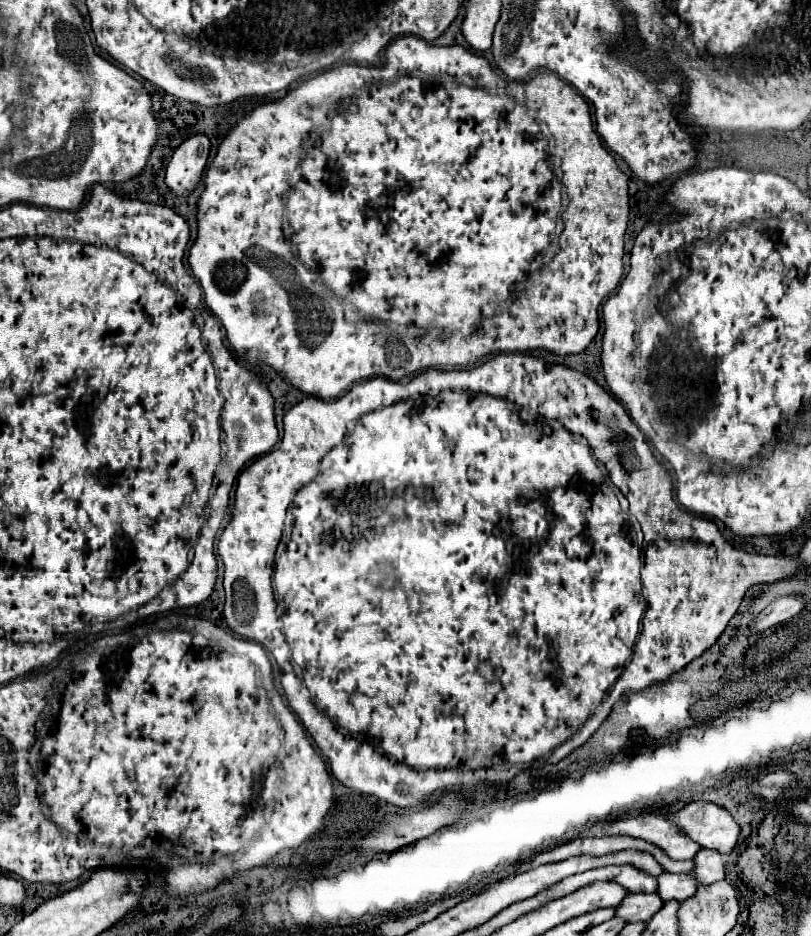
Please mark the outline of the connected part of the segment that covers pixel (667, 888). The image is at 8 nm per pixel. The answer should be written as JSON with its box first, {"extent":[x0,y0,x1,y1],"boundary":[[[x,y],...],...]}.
{"extent":[657,874,699,902],"boundary":[[[661,874],[657,876],[659,880],[659,890],[657,894],[667,902],[667,900],[687,900],[691,894],[695,894],[699,882],[691,882],[691,874]]]}

